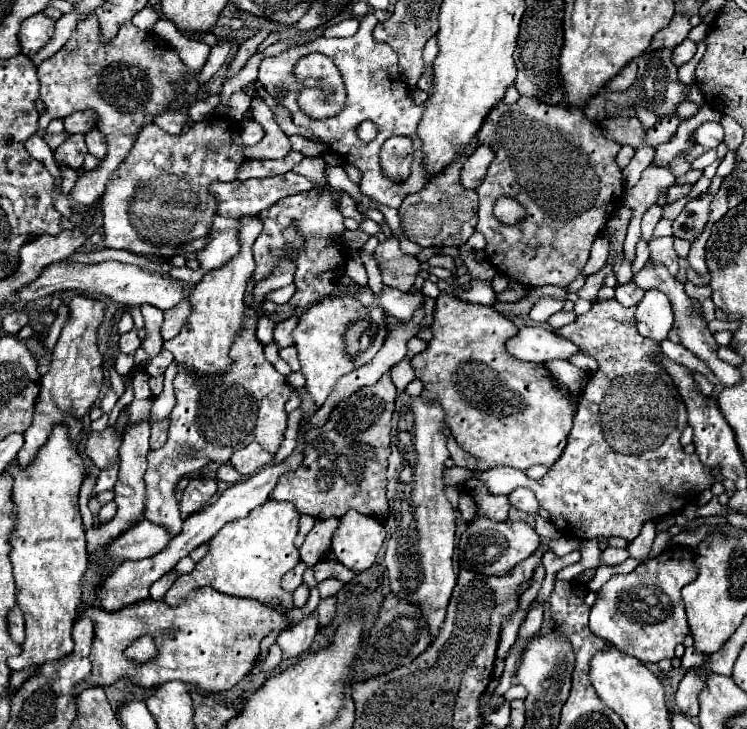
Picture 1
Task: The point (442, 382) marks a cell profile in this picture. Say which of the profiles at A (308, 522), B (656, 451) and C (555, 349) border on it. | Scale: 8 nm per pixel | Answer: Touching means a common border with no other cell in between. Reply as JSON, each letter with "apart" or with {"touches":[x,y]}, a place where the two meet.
{"A":"apart","B":{"touches":[566,437]},"C":{"touches":[517,358]}}

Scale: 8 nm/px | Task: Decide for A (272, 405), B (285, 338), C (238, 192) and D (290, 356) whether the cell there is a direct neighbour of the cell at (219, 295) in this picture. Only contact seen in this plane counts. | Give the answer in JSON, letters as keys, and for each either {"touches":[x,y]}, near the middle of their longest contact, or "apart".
{"A":{"touches":[228,354]},"B":"apart","C":{"touches":[249,216]},"D":"apart"}

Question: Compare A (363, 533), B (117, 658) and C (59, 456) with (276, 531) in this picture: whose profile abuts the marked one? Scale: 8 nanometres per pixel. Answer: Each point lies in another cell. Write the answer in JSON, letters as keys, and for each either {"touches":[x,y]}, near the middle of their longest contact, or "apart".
{"A":"apart","B":{"touches":[218,592]},"C":"apart"}

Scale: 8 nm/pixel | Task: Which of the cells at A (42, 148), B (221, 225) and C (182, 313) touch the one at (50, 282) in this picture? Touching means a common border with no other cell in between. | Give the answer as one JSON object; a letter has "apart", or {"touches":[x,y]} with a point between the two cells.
{"A":"apart","B":{"touches":[177,278]},"C":{"touches":[176,305]}}

